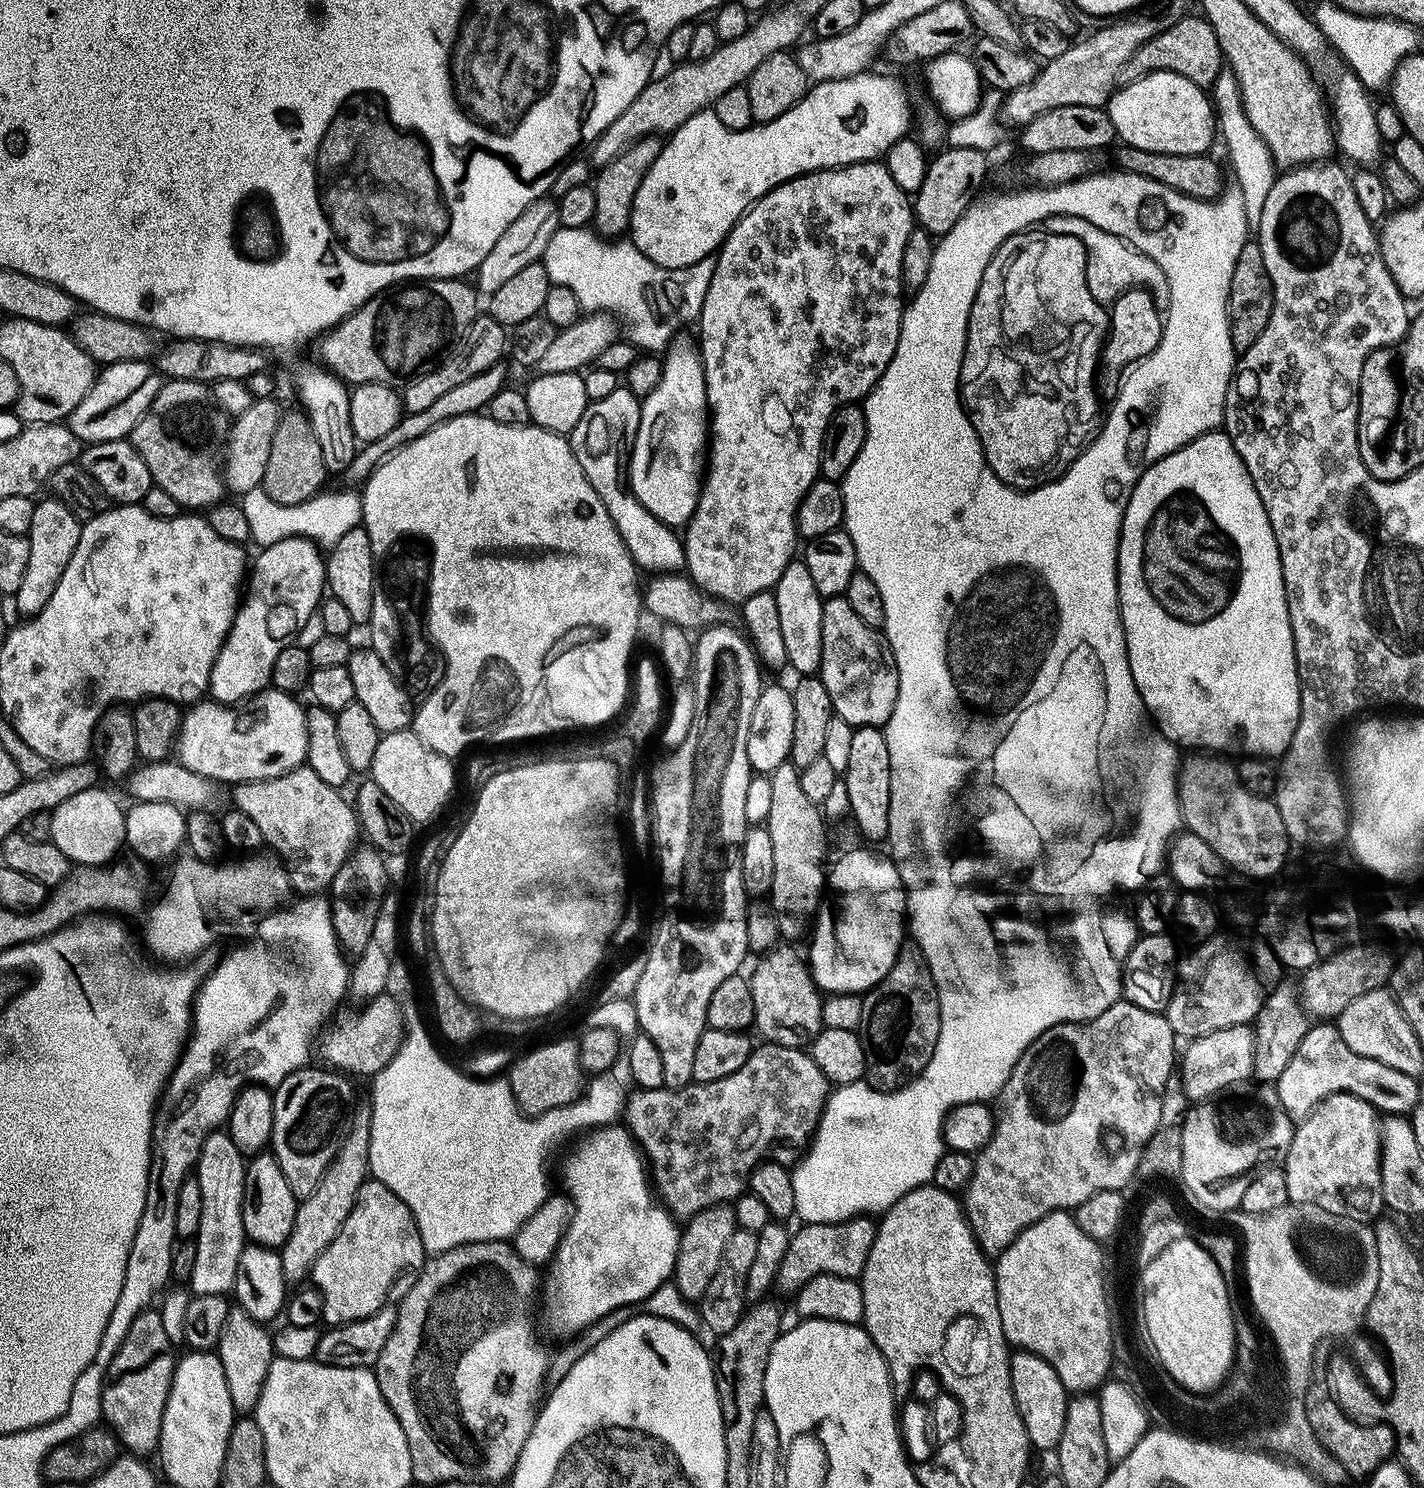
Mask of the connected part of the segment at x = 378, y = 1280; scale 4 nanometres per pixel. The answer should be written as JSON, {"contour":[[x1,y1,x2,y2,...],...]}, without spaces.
{"contour":[[375,1178,365,1180,358,1190,354,1210,350,1210,346,1222,342,1222,342,1230,338,1230,334,1242,330,1242,330,1246,326,1246,322,1254,318,1254,310,1273,311,1283,322,1294,323,1323,335,1326,370,1318,370,1314,388,1305,395,1292,397,1297,403,1298,410,1286,414,1286,425,1263,422,1234,418,1234,418,1226,410,1206,406,1206,406,1202,402,1202,402,1198,398,1198,398,1194,394,1194,394,1190,390,1190,382,1181]]}

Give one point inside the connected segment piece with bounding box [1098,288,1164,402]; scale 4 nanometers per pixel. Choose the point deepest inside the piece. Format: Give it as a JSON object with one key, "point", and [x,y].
{"point":[1135,327]}

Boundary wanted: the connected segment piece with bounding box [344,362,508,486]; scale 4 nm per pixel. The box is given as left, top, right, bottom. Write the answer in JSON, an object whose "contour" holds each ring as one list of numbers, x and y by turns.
{"contour":[[501,362,490,366,482,374,474,374,474,378,469,378,468,381,462,382,462,386,454,386,454,390,450,390,447,394,442,394,442,398,437,398,431,404,430,410,418,410,417,412,409,412,400,417,398,426,394,426,394,430,390,430,390,434,386,434,386,438,378,438,374,442,364,444,361,447,361,452,353,458,348,464,348,469,345,470,344,476,352,484,357,486,363,485,368,477,399,448,404,445,414,442,418,438,422,438,422,434,426,434,434,427,435,424,440,424,443,420,453,420,459,416,470,416,479,413,481,410,487,409,490,398,494,398,494,394,498,394,498,390,506,387,504,380,508,376,507,363]]}

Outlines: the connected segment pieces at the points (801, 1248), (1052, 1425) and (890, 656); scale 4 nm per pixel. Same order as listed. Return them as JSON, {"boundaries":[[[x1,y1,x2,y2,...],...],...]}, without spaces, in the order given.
{"boundaries":[[[867,1215,833,1224,801,1223,800,1229,790,1235,790,1246,786,1248,782,1266,778,1266,775,1287,795,1294,810,1282,810,1278,818,1278,818,1274,838,1274,838,1278,851,1280,859,1278,866,1266,866,1258,870,1258,870,1246,874,1246,876,1225,877,1221]],[[1019,1350,1011,1353,1010,1378,1014,1390,1014,1402,1018,1406,1018,1414,1022,1414,1022,1422,1026,1426,1028,1441,1033,1449,1048,1448,1054,1450,1062,1438,1062,1426,1066,1426,1066,1406,1070,1393,1062,1386,1062,1378,1054,1374,1054,1366,1032,1352]],[[844,595,829,596,822,606,822,662,818,675,830,694,833,713,850,722,853,728,883,728,890,714,894,714,894,702,898,698,898,666,894,662,894,650,890,650,890,638,883,630,866,626]]]}

